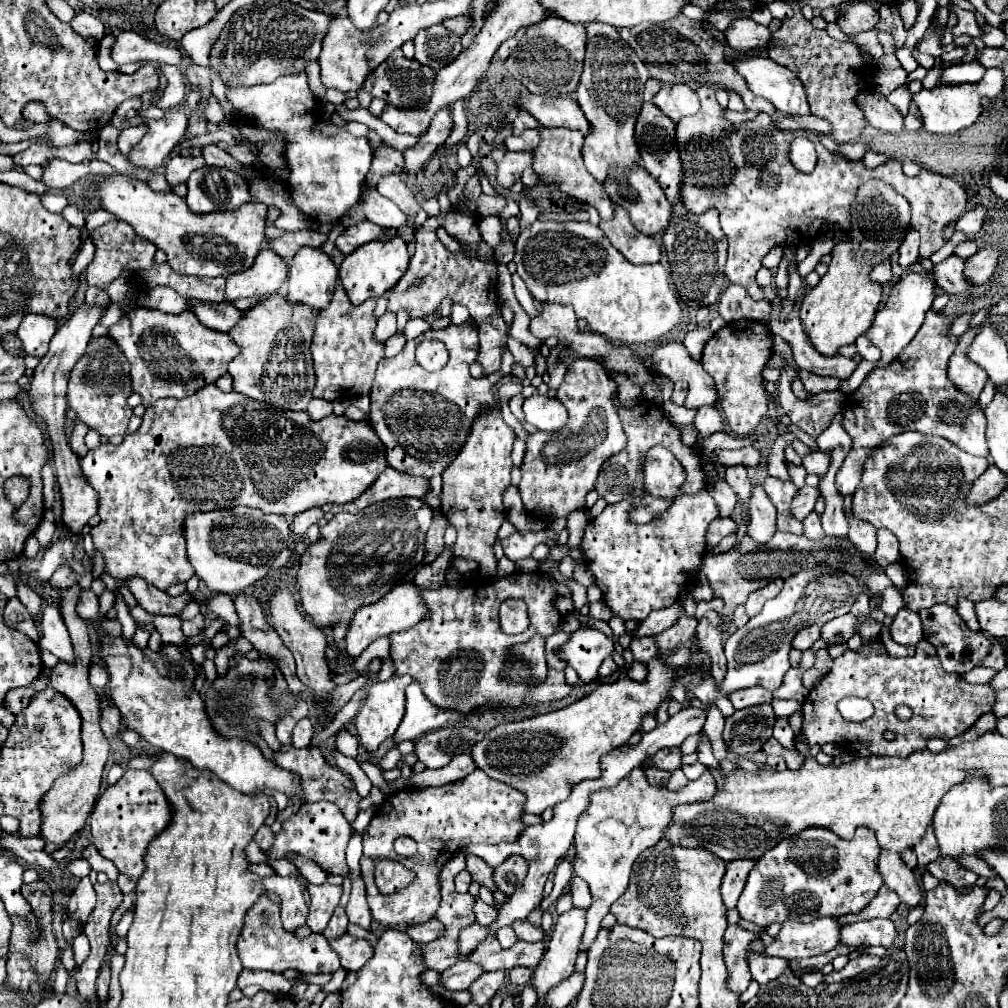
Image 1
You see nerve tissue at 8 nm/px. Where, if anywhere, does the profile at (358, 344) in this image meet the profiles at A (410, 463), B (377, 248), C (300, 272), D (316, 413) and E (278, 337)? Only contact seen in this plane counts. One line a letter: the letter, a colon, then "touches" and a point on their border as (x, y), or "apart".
A: touches (374, 375)
B: touches (350, 301)
C: touches (330, 301)
D: touches (322, 398)
E: touches (311, 354)

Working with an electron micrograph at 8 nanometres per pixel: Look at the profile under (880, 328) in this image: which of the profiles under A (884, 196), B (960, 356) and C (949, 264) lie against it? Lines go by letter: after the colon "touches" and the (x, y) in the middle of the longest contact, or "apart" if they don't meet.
A: touches (872, 321)
B: apart
C: touches (934, 277)

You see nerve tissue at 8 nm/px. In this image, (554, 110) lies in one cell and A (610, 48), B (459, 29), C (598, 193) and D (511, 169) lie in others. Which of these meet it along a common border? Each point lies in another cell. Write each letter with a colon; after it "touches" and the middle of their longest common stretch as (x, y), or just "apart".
A: touches (583, 115)
B: apart
C: touches (564, 126)
D: apart

